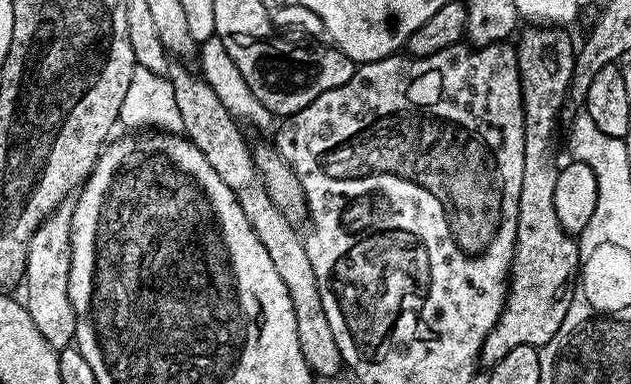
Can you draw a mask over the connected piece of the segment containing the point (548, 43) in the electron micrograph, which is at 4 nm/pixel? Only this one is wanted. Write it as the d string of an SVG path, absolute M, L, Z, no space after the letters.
M529 24L520 31L516 39L517 67L521 77L521 99L523 100L523 188L519 188L519 216L517 231L513 245L513 265L509 268L509 281L505 295L505 306L501 309L497 323L483 340L480 365L491 368L511 352L511 348L520 346L543 347L555 332L559 332L559 324L563 324L563 316L567 316L567 308L573 299L573 290L569 281L579 274L578 243L574 235L569 234L559 224L555 216L555 180L559 169L558 163L553 163L553 154L549 151L549 141L553 138L553 129L557 126L557 117L567 103L569 84L573 79L573 60L575 57L575 42L569 39L569 30L560 26L548 24Z

